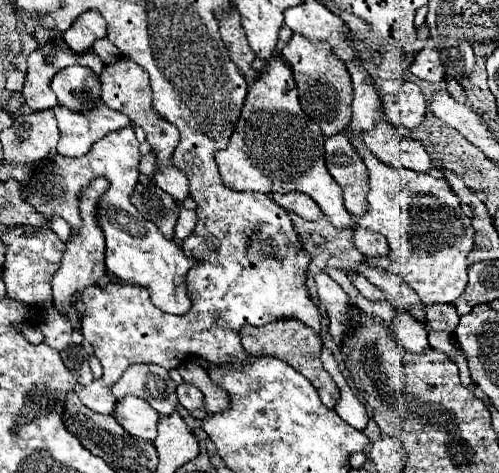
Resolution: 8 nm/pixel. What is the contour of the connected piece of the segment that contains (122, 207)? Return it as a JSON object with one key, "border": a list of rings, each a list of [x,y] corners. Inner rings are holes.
{"border":[[[132,126],[120,128],[100,138],[82,158],[56,156],[52,162],[44,162],[46,168],[40,168],[30,180],[30,204],[46,218],[52,218],[54,214],[62,216],[72,230],[78,230],[82,224],[78,212],[80,192],[90,184],[92,178],[106,176],[110,180],[110,188],[98,202],[98,222],[106,236],[106,270],[126,284],[146,288],[150,292],[152,304],[162,312],[182,316],[192,306],[192,300],[186,292],[186,274],[196,264],[196,260],[186,256],[176,240],[168,240],[156,224],[142,218],[132,206],[130,194],[138,184],[138,162],[140,142],[136,140]]]}

